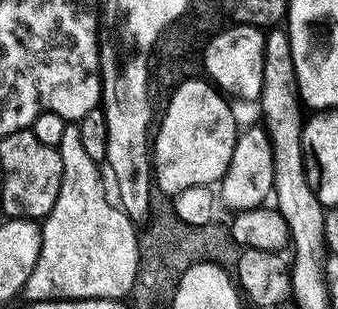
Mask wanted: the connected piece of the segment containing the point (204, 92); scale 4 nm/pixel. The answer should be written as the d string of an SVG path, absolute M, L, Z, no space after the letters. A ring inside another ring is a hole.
M207 79L184 80L171 92L164 117L161 120L159 117L154 132L154 184L168 198L175 198L184 190L190 190L190 186L212 186L223 180L234 154L238 127L225 93Z

